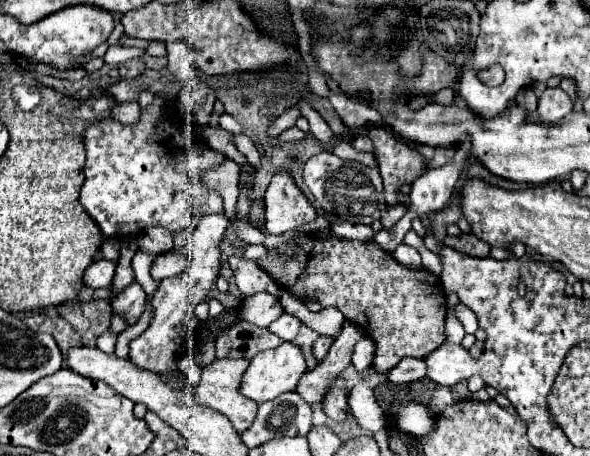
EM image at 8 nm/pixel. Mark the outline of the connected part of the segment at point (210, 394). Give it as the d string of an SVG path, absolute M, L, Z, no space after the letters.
M216 358L208 366L202 368L200 382L194 390L194 398L200 404L206 404L206 406L218 410L220 414L224 414L232 422L236 432L244 432L246 428L250 428L250 424L254 422L254 416L256 416L256 410L258 410L258 404L254 404L252 400L246 400L238 392L238 384L240 384L246 368L248 368L248 362L242 360L242 358L238 358L238 360L234 360L234 358Z

